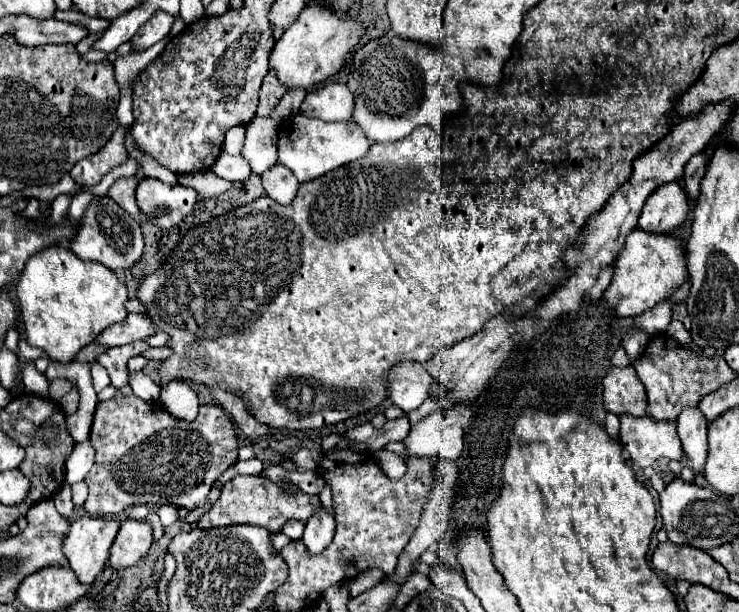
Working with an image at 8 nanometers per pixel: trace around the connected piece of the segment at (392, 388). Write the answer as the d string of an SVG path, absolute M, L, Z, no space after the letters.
M399 362L389 372L389 398L395 406L411 412L429 398L431 374L421 362Z

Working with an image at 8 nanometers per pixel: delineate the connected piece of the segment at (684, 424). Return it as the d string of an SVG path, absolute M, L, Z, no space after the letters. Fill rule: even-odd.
M683 408L677 418L679 438L683 442L683 450L689 458L689 464L695 472L701 472L707 454L707 418L699 408Z

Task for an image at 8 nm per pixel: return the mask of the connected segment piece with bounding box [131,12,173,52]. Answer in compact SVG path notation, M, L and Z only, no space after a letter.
M155 12L151 16L151 20L147 24L143 24L139 28L139 32L133 36L133 40L131 40L133 42L133 50L141 52L141 50L153 46L155 42L163 40L169 34L171 26L173 26L173 16L171 14L167 14L167 12Z

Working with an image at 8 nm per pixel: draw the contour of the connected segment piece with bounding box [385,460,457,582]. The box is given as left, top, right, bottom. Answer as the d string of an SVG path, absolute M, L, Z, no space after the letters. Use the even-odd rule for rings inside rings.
M439 460L437 468L435 468L435 482L433 482L433 490L431 490L431 496L427 500L427 504L423 504L423 514L421 514L421 520L419 520L419 526L417 530L413 532L409 544L405 546L401 558L399 558L399 564L395 568L393 574L385 576L385 582L403 582L415 568L415 564L419 562L419 556L429 548L433 546L435 542L439 542L443 538L443 534L449 530L449 518L451 518L451 506L453 506L453 498L455 498L455 484L457 484L457 468L453 462L445 462L445 460Z

